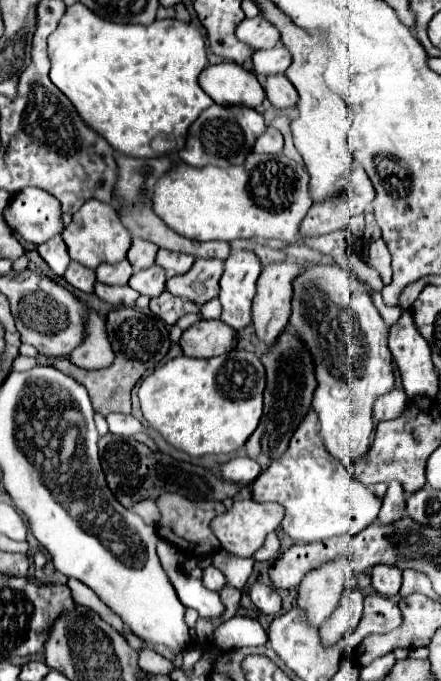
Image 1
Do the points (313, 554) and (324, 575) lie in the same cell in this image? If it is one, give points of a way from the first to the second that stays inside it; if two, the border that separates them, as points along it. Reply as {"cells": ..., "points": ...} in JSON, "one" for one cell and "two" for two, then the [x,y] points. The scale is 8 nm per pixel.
{"cells":"two","points":[[297,590],[303,578],[308,573],[311,573],[311,570],[322,566],[325,562],[345,557]]}

